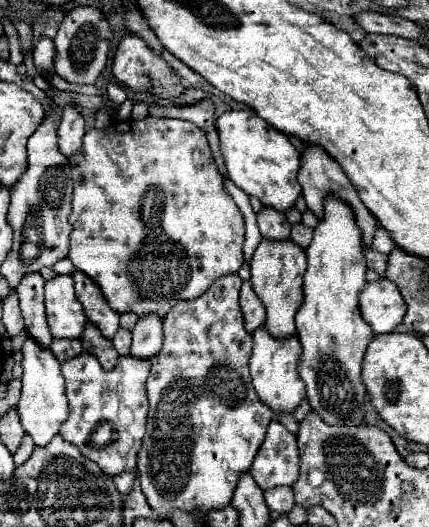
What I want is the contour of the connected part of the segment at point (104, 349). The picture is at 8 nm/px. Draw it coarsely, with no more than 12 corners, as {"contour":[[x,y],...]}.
{"contour":[[86,323],[80,341],[104,369],[112,369],[118,353],[96,325]]}

